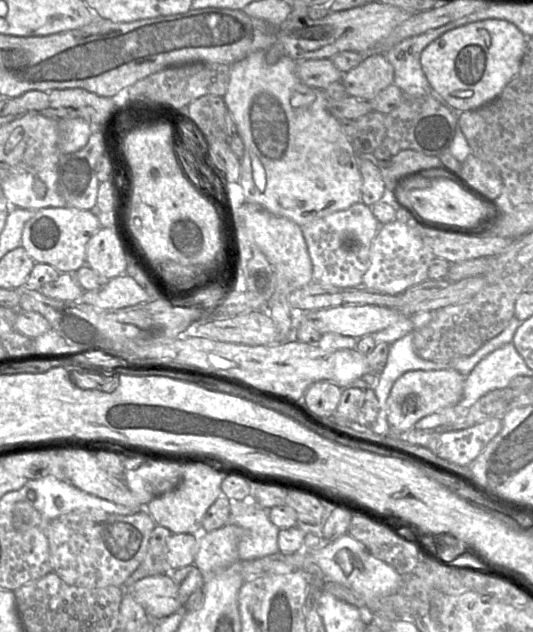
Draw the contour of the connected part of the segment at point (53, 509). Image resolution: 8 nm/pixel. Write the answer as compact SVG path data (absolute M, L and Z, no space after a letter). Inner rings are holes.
M52 475L28 480L17 491L24 487L27 487L28 491L36 492L33 505L47 520L54 520L74 511L102 510L110 514L131 515L138 510L82 491L69 481L60 480Z

